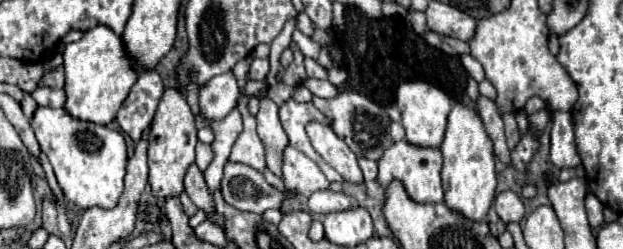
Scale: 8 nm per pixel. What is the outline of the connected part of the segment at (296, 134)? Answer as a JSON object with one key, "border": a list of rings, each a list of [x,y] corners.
{"border":[[[288,98],[280,106],[280,120],[282,120],[282,126],[284,126],[286,134],[288,134],[290,146],[304,152],[312,162],[316,162],[330,182],[340,180],[338,172],[334,172],[334,168],[316,154],[316,150],[312,148],[310,138],[306,134],[306,124],[309,122],[314,121],[330,125],[330,120],[312,102],[296,102],[294,98]]]}

